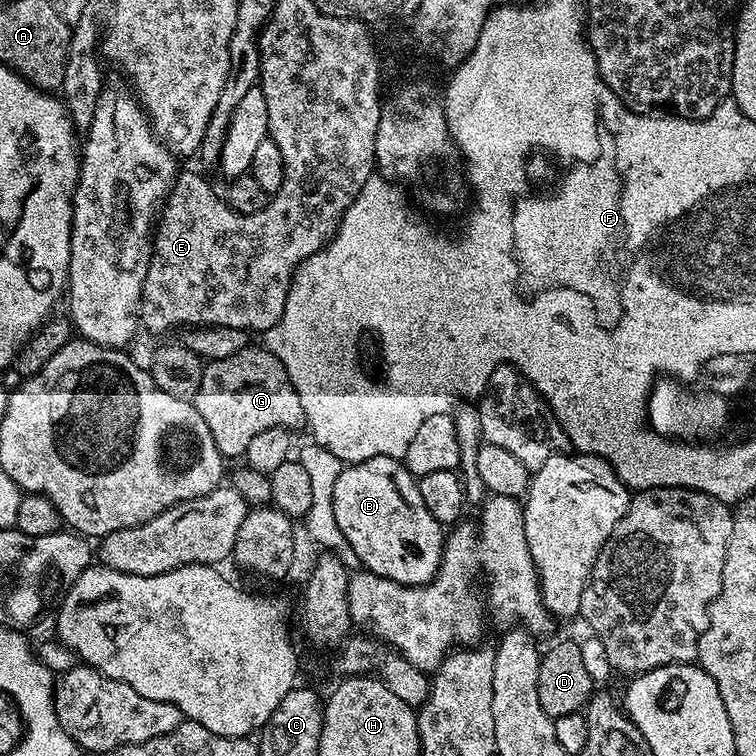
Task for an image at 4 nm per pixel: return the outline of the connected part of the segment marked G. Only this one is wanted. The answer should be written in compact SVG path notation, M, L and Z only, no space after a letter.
M249 346L238 354L230 354L230 358L207 361L194 403L198 414L206 418L206 426L210 426L210 434L214 434L214 442L225 458L243 457L250 438L262 434L262 430L296 430L305 423L302 402L286 374L284 362L263 346Z

